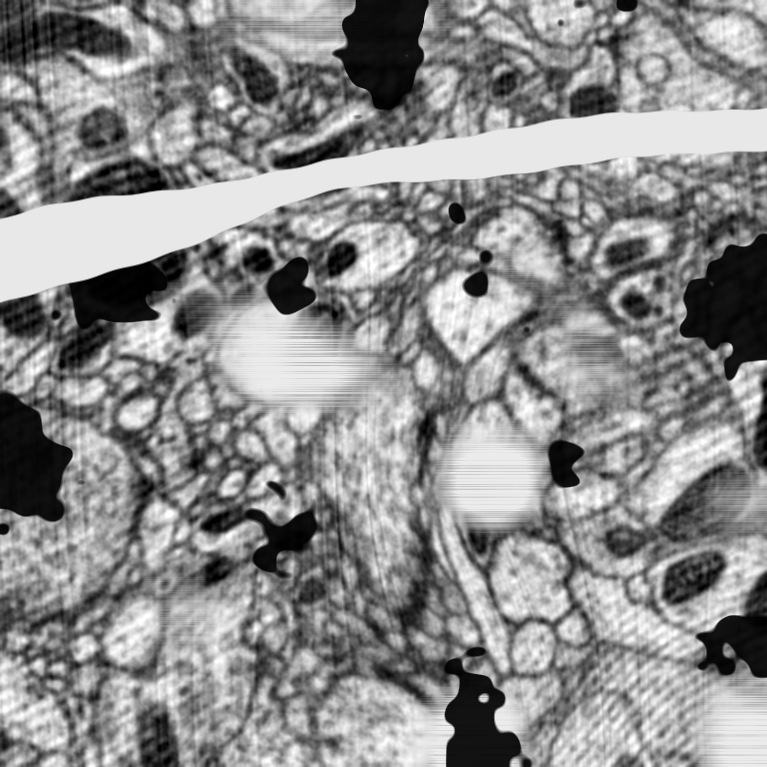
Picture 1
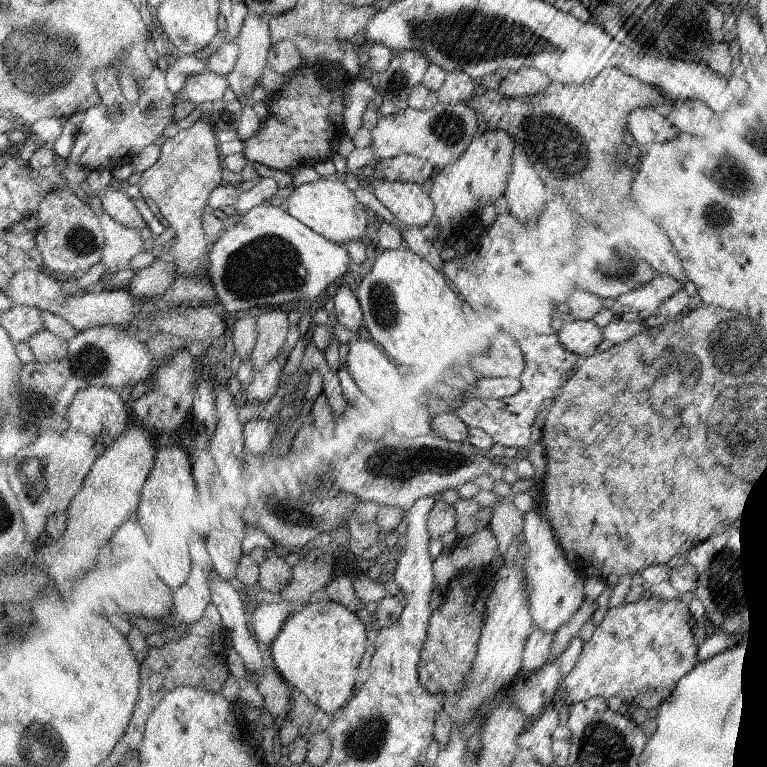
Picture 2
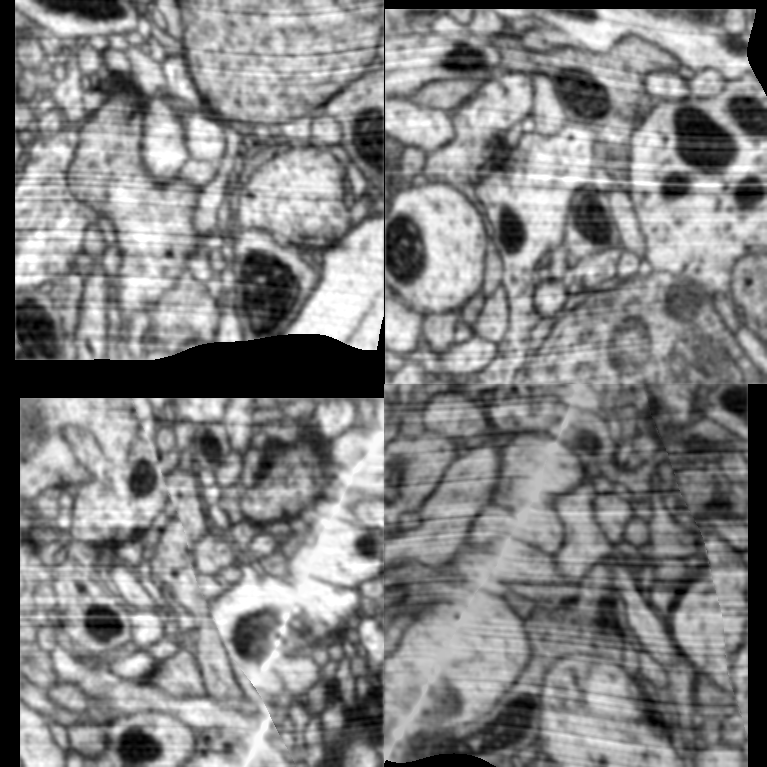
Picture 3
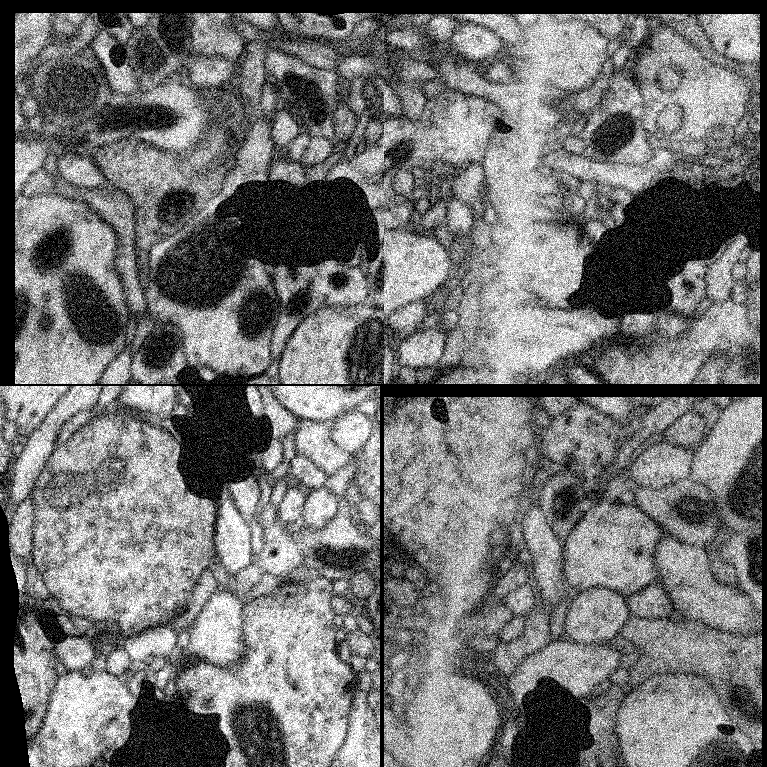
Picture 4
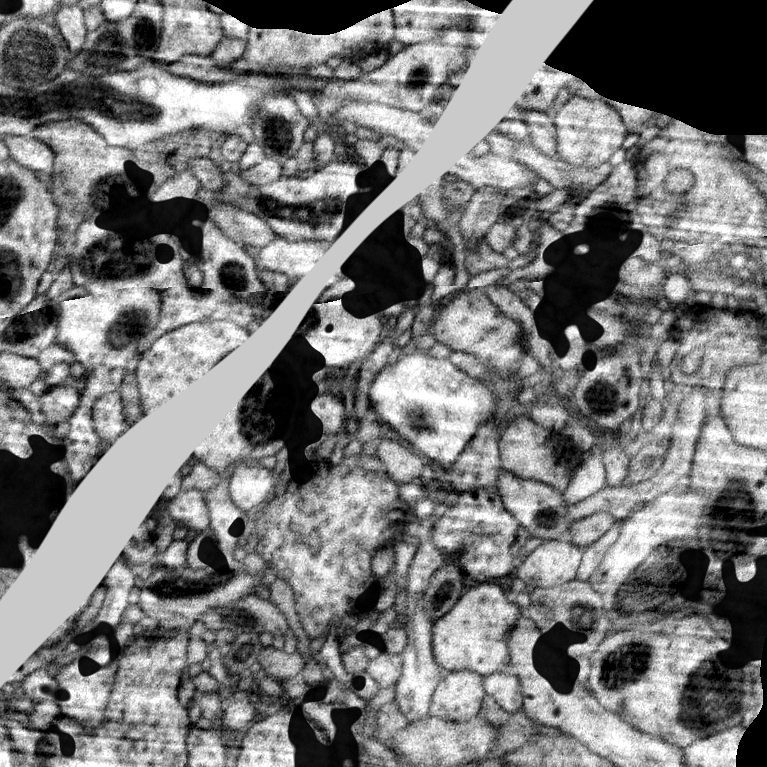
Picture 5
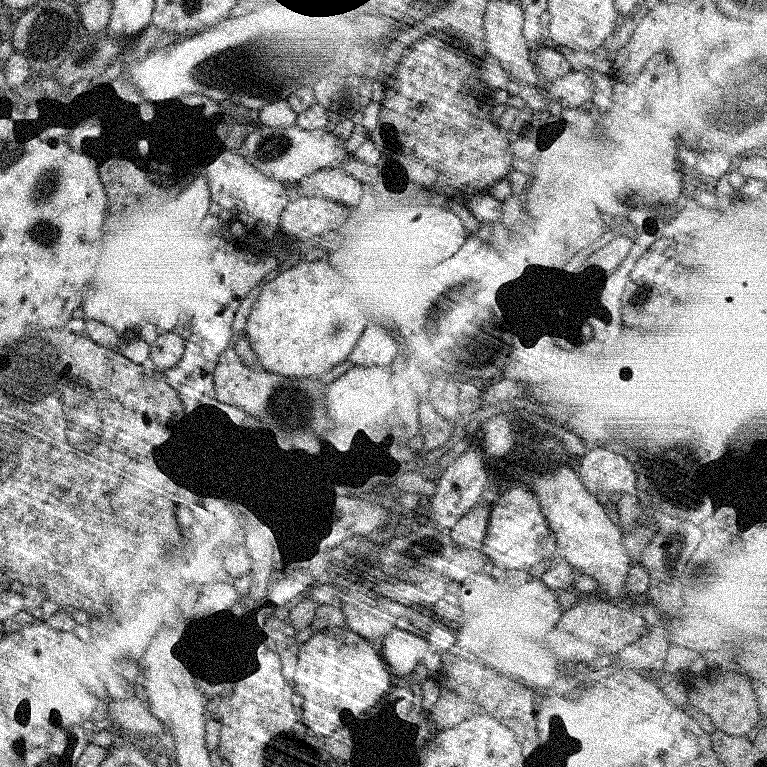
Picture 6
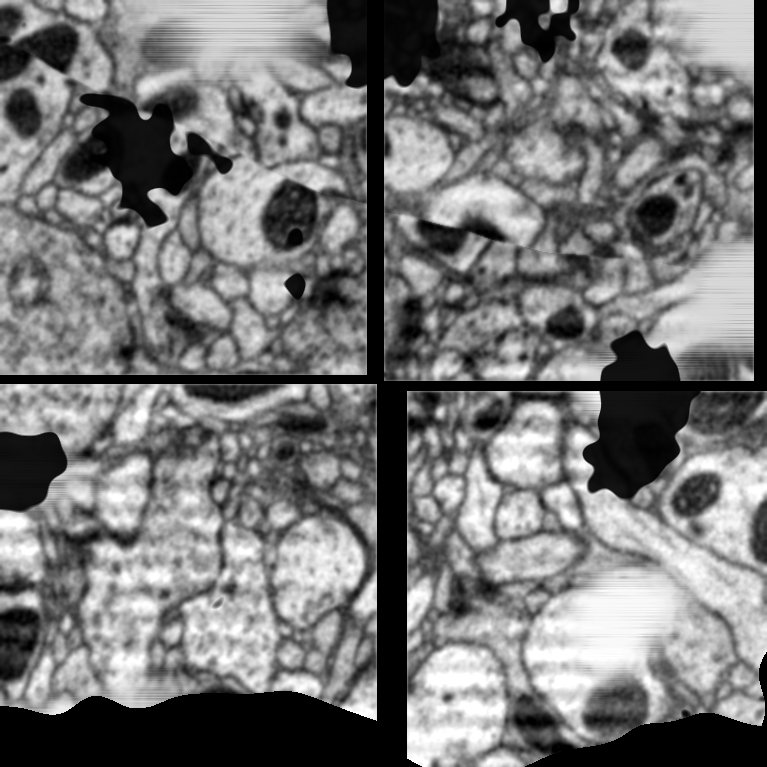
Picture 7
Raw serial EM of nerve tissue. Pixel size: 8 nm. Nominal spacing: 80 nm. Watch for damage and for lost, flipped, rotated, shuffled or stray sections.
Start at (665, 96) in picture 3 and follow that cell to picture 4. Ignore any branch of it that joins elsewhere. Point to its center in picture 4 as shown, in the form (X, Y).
(79, 172)

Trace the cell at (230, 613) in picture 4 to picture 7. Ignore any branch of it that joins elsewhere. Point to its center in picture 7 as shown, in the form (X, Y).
(120, 493)

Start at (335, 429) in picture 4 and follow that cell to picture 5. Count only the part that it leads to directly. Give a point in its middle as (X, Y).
(248, 485)

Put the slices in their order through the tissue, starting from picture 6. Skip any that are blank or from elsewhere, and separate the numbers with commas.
6, 2, 3, 7, 5, 1, 4

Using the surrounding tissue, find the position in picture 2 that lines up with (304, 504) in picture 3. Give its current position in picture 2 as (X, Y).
(313, 153)

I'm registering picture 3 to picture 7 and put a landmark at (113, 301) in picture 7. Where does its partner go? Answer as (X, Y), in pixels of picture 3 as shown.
(547, 362)

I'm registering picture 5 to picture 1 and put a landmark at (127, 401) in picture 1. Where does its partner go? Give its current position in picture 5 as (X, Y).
(49, 394)

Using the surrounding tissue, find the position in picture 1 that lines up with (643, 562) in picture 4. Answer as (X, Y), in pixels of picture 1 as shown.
(566, 593)

